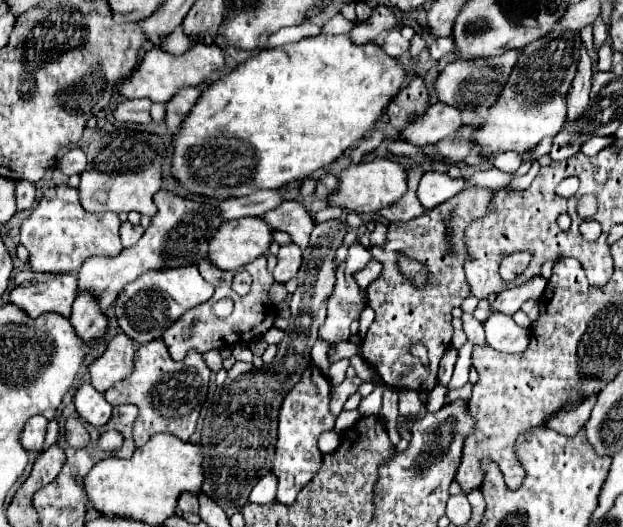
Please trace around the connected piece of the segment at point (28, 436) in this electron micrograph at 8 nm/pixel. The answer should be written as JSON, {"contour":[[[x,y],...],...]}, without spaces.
{"contour":[[[32,416],[20,434],[20,444],[26,452],[38,452],[44,444],[44,434],[46,434],[46,424],[48,420],[44,416]]]}

